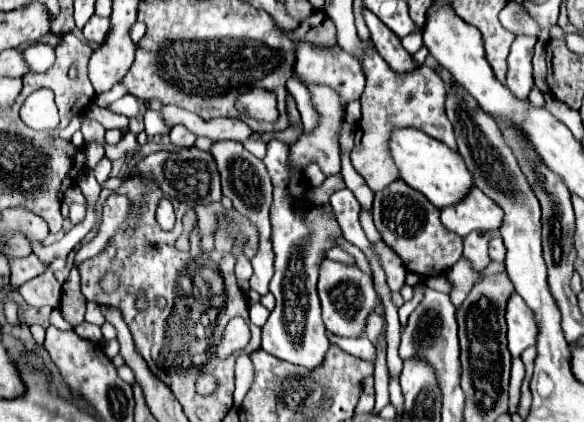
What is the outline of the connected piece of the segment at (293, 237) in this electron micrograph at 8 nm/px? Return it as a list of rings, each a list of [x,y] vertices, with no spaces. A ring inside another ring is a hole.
[[[271,139],[267,143],[267,155],[263,159],[273,183],[271,241],[275,251],[275,275],[271,279],[271,293],[275,295],[277,305],[271,311],[267,323],[261,327],[261,349],[293,365],[317,369],[323,363],[323,357],[331,345],[325,335],[321,305],[317,297],[319,261],[323,259],[323,253],[335,245],[333,239],[341,235],[341,229],[333,217],[319,213],[319,207],[307,205],[303,211],[307,219],[303,219],[293,209],[293,199],[303,199],[301,193],[307,193],[309,183],[305,177],[295,177],[295,173],[287,173],[287,153],[287,143]]]

